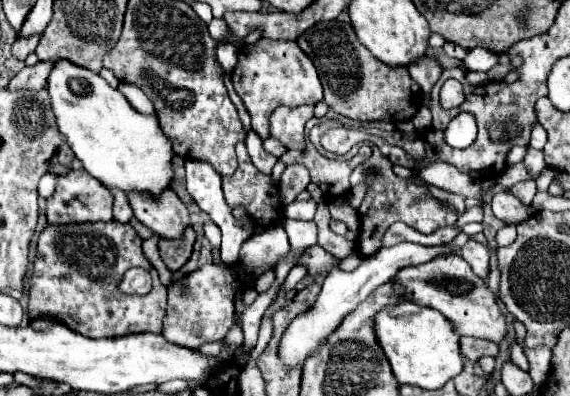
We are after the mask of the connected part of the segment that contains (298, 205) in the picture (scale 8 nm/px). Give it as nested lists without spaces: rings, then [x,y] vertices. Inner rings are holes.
[[[313,199],[307,201],[293,201],[285,205],[285,217],[303,221],[311,221],[317,209],[317,203]]]

